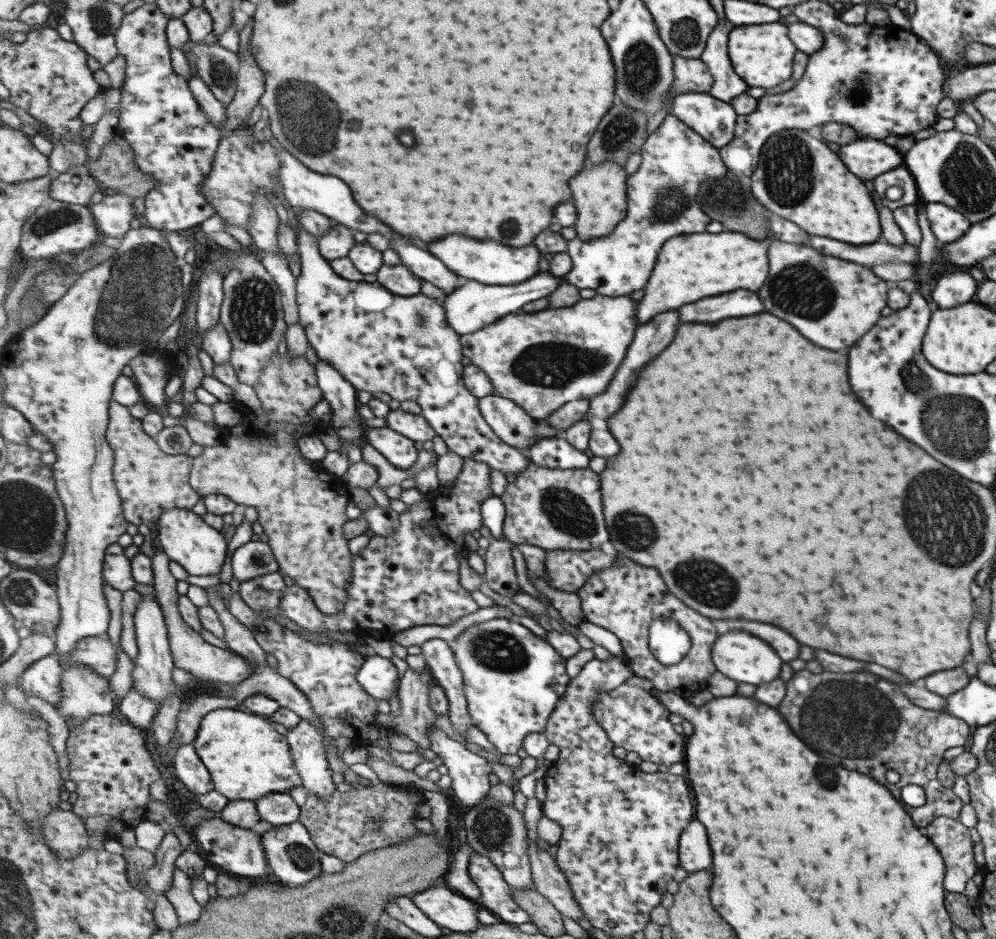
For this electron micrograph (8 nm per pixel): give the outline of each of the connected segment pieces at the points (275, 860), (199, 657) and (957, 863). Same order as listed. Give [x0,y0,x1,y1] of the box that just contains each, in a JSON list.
[[263,820,325,885],[152,549,255,688],[923,816,979,893]]

